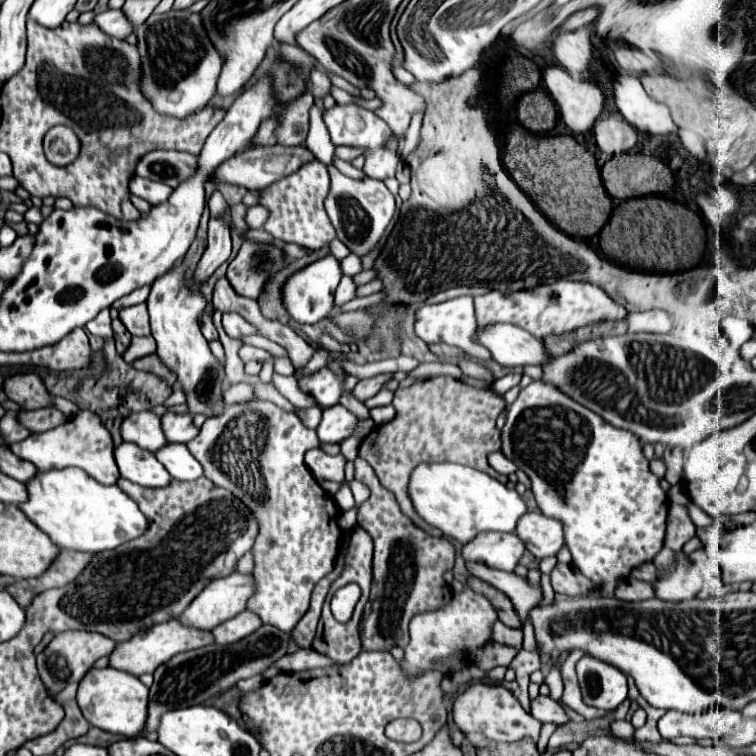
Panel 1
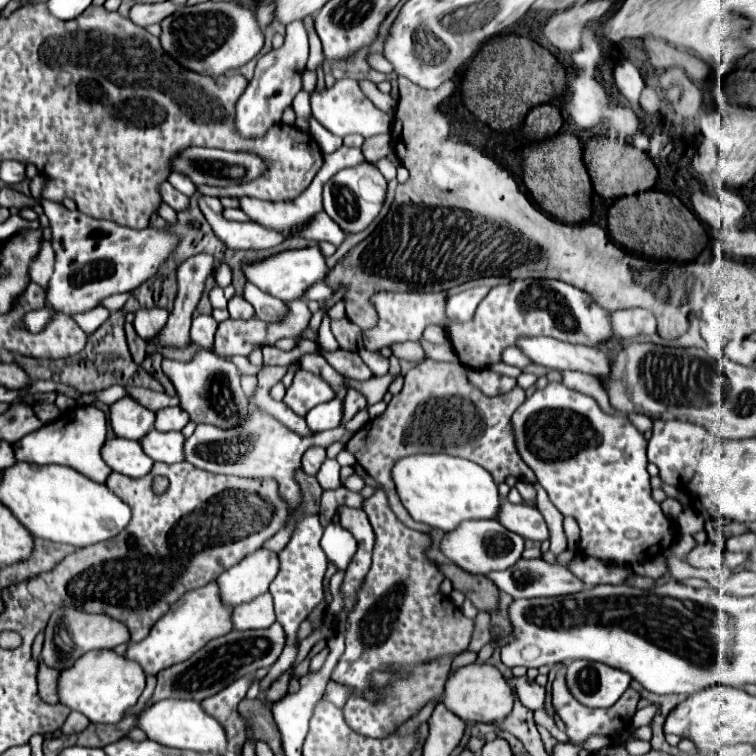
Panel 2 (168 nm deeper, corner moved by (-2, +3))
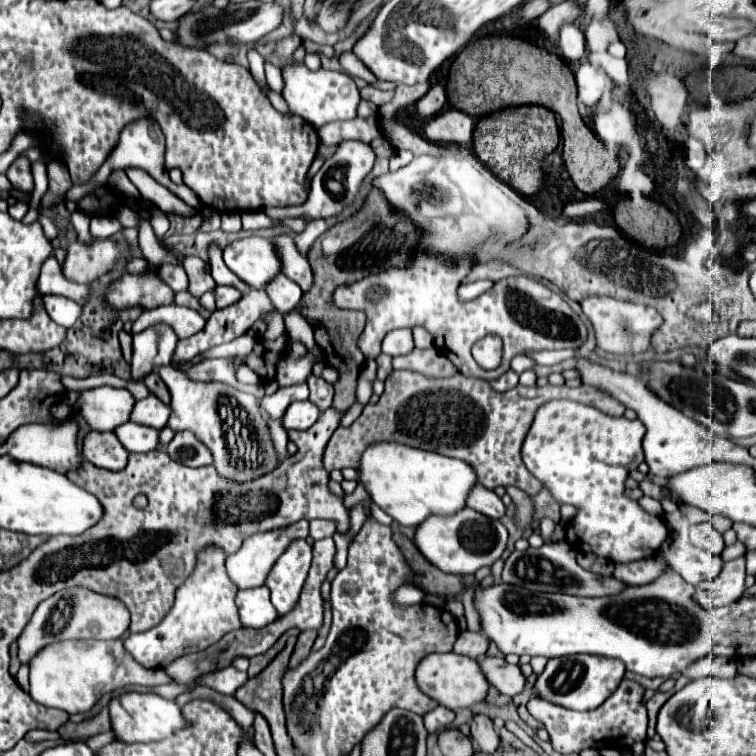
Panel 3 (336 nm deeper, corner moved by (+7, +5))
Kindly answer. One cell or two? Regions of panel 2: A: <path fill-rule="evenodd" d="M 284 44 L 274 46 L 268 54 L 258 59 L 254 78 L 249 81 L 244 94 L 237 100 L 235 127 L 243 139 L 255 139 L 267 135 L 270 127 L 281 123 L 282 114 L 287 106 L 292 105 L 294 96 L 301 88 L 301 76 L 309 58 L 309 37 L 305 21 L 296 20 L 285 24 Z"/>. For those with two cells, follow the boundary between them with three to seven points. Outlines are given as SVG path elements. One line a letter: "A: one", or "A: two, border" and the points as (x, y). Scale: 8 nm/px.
A: one

